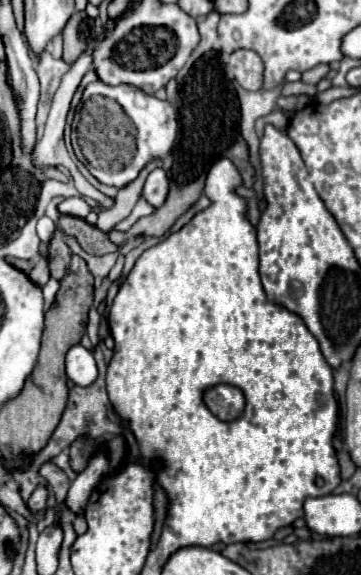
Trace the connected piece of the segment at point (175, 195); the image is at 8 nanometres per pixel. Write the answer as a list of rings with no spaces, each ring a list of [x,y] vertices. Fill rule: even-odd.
[[[217,52],[203,54],[183,80],[179,88],[181,104],[179,104],[179,122],[181,122],[181,136],[173,148],[173,166],[169,170],[171,180],[171,192],[161,208],[157,208],[151,216],[141,218],[133,228],[133,236],[145,234],[145,236],[163,236],[169,232],[169,228],[179,220],[181,214],[185,214],[203,194],[205,178],[211,170],[211,166],[221,160],[229,158],[247,188],[253,184],[253,168],[247,162],[247,144],[241,136],[239,122],[241,122],[241,110],[239,100],[235,94],[235,88],[231,80],[227,80],[223,72],[223,64]],[[199,152],[203,156],[199,156]]]

